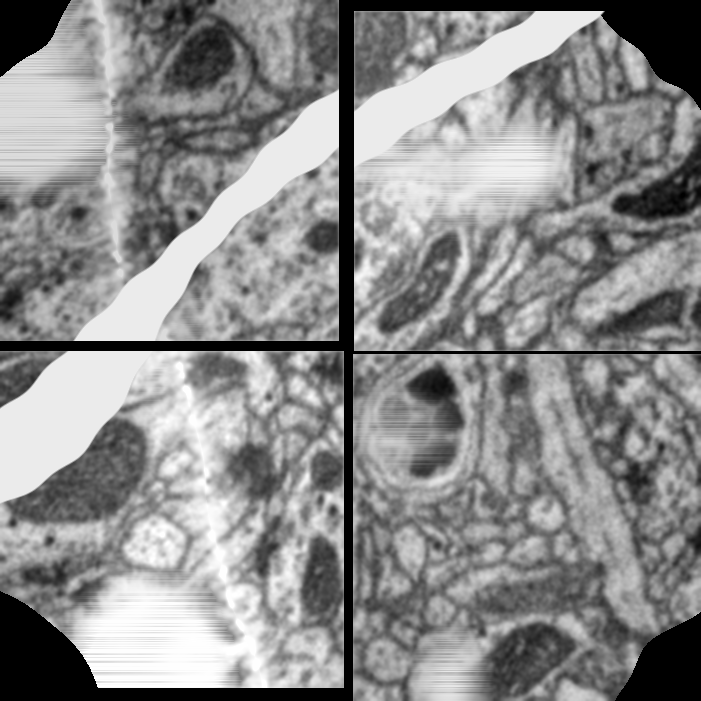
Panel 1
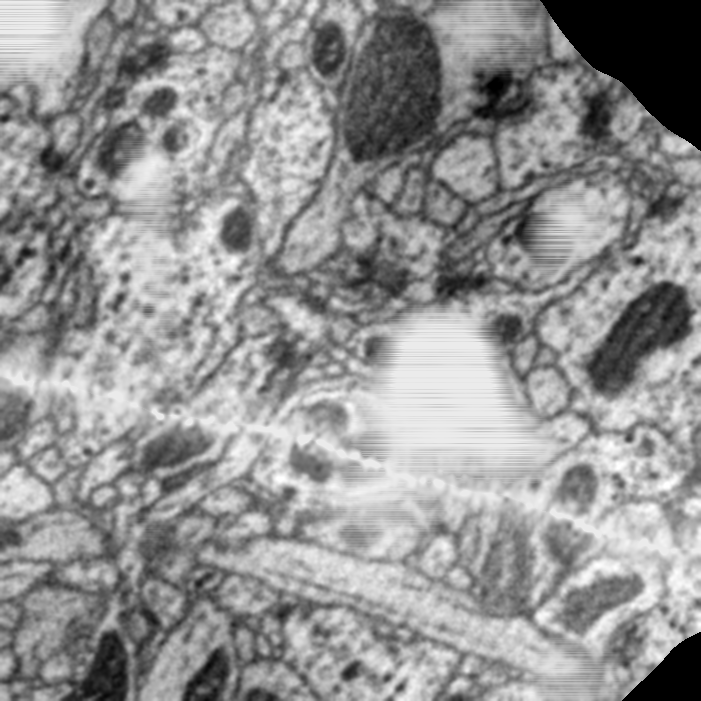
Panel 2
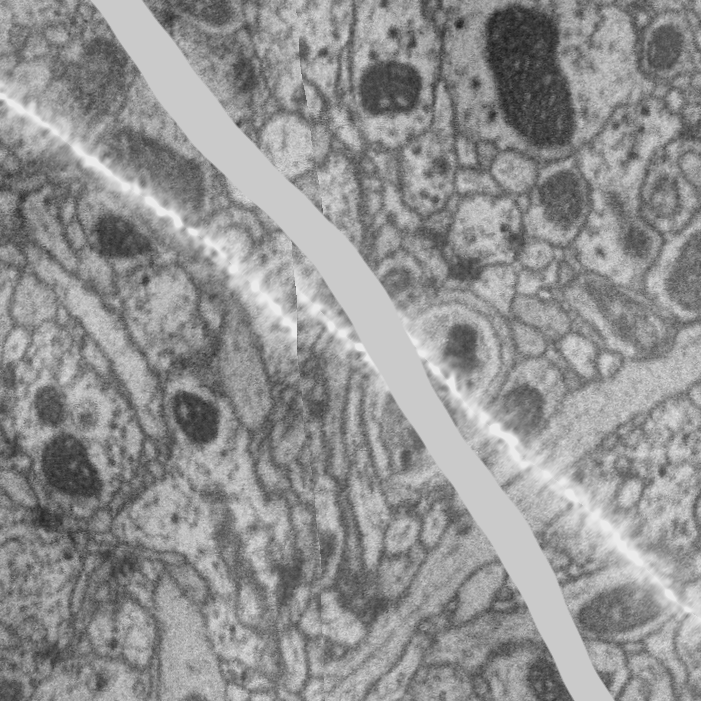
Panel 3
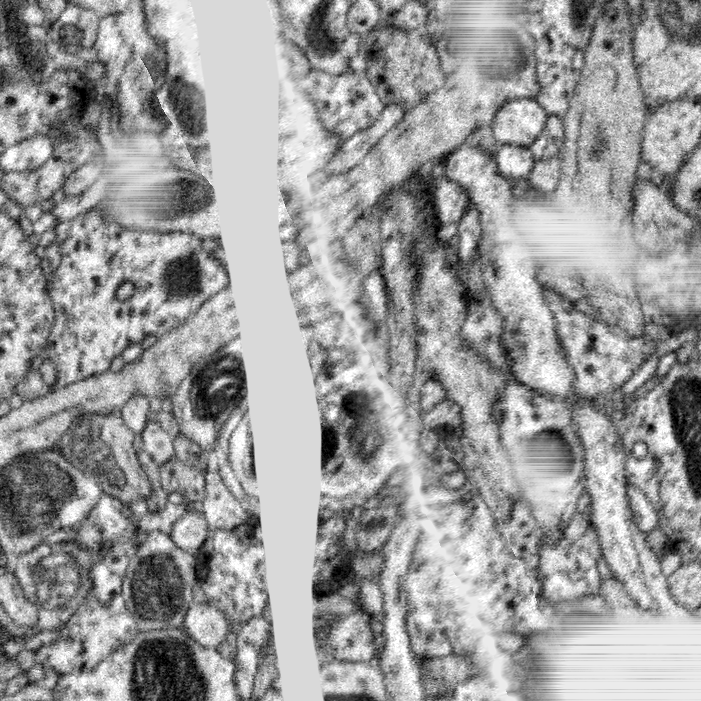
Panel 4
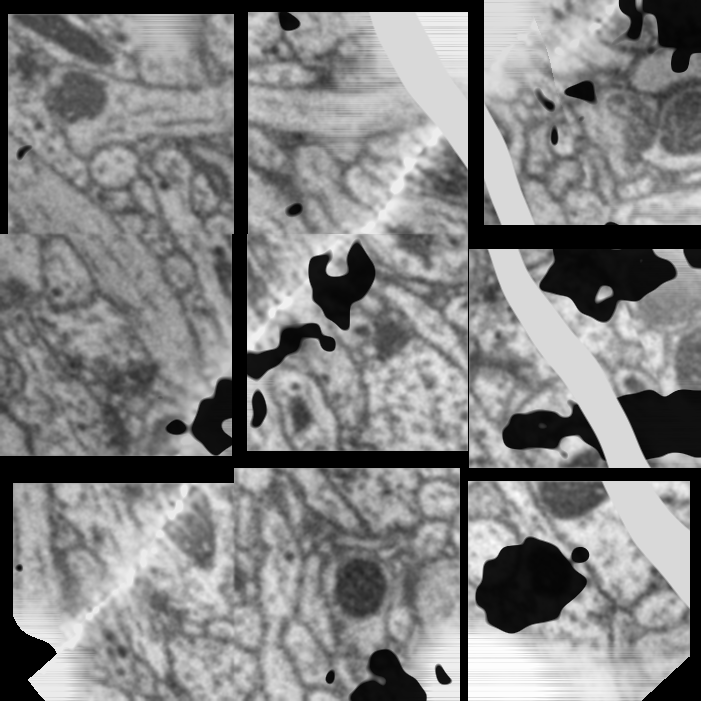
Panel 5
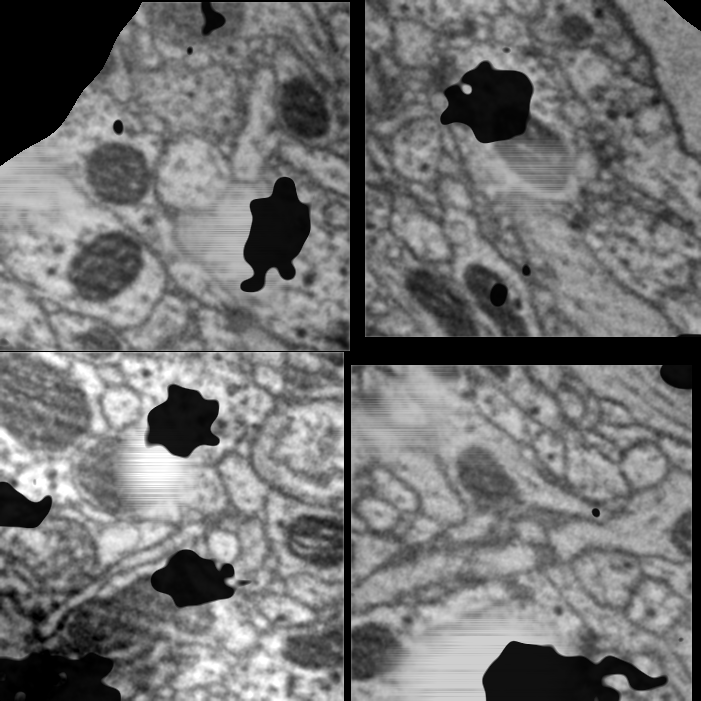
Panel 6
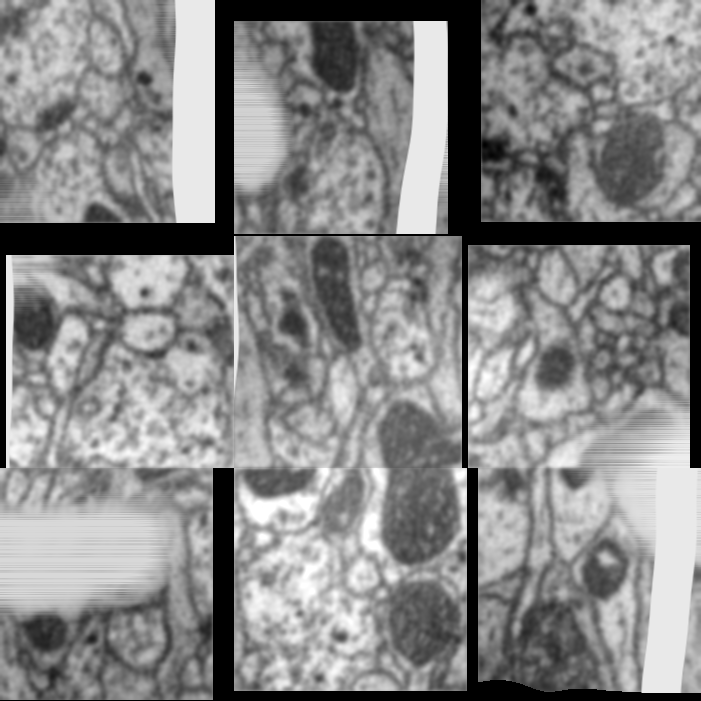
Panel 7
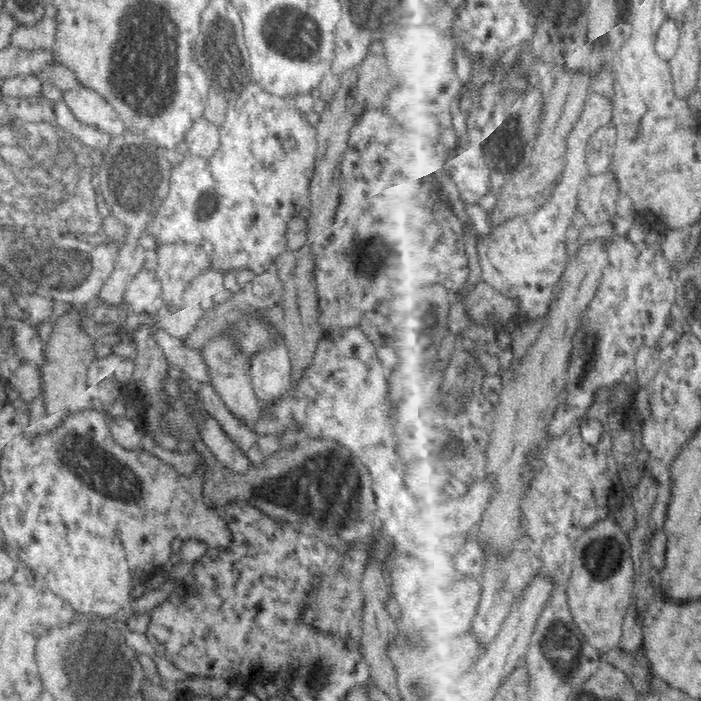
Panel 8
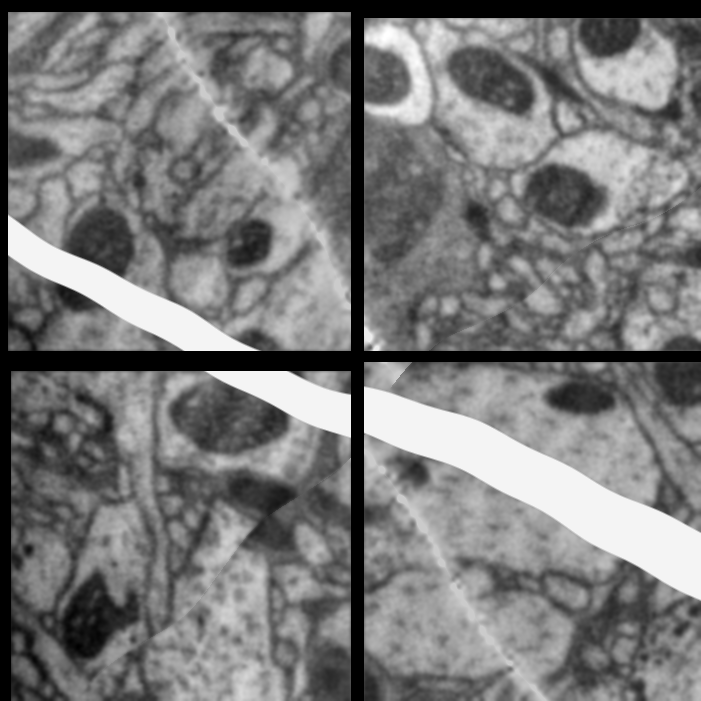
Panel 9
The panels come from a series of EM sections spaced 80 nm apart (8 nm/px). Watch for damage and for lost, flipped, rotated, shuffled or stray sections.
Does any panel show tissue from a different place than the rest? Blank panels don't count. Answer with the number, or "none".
9

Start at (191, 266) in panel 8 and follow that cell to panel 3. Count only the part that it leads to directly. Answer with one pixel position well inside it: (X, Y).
(537, 254)

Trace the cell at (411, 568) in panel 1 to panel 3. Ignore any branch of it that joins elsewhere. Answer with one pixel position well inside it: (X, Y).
(496, 284)

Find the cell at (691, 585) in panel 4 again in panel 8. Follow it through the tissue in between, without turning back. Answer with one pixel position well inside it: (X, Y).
(596, 194)

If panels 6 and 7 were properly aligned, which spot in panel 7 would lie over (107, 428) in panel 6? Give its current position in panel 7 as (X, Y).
(393, 578)

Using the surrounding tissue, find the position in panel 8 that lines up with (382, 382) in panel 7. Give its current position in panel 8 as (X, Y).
(364, 430)

